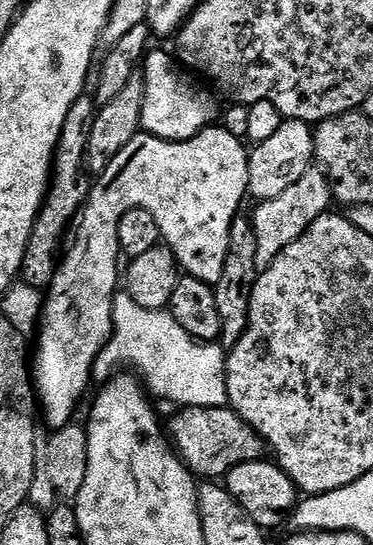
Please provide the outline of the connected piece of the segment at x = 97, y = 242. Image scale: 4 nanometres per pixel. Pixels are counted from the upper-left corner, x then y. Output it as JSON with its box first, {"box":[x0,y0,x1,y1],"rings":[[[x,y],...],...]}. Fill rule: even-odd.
{"box":[31,125,249,429],"rings":[[[210,125],[195,137],[178,143],[170,143],[167,139],[148,133],[138,133],[131,145],[120,151],[111,165],[107,165],[107,169],[96,176],[75,227],[77,240],[70,251],[68,248],[64,252],[41,308],[39,334],[36,336],[37,359],[35,355],[31,363],[31,378],[43,423],[45,419],[49,429],[67,427],[74,422],[73,414],[89,387],[89,379],[94,378],[93,367],[100,360],[101,351],[113,338],[113,299],[119,290],[119,272],[123,267],[119,221],[123,221],[128,211],[150,211],[159,225],[164,246],[173,250],[180,270],[186,276],[216,285],[219,277],[223,277],[231,225],[242,210],[241,202],[248,195],[249,151],[246,144],[236,139],[224,125]]]}

